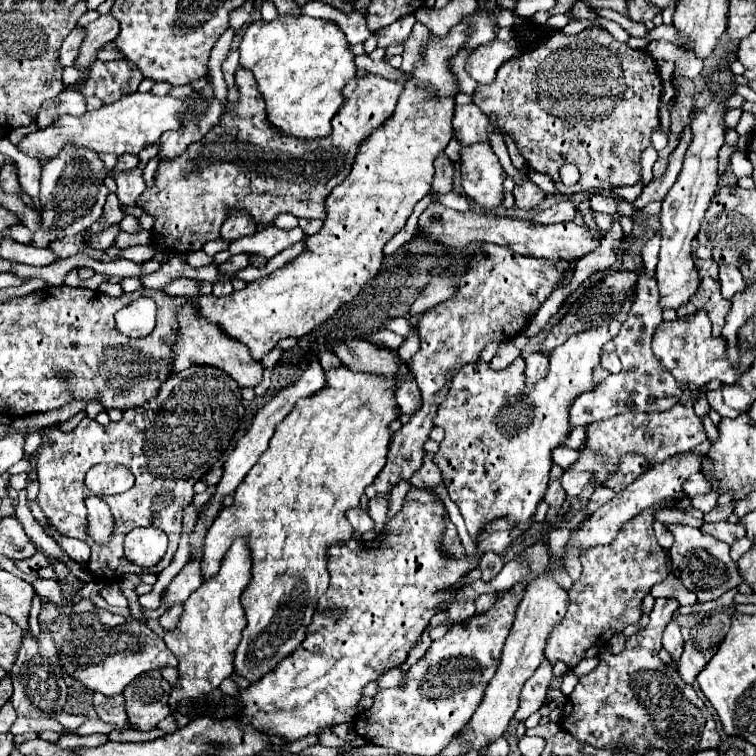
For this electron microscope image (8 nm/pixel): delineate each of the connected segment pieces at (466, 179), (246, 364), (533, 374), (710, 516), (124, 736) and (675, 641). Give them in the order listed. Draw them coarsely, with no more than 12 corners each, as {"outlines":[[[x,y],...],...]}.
{"outlines":[[[488,142],[460,148],[464,194],[486,210],[504,196]],[[186,304],[178,310],[174,370],[214,366],[240,388],[262,364]],[[542,352],[526,356],[526,378],[538,382],[548,374]],[[734,504],[716,506],[704,514],[704,522],[726,520],[734,512]],[[161,729],[148,732],[114,730],[110,741],[144,742],[166,734]],[[674,620],[664,630],[662,646],[678,662],[684,652],[680,626]]]}

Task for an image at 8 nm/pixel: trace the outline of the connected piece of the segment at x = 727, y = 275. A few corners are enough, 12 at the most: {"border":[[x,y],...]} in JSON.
{"border":[[720,266],[722,296],[732,300],[746,288],[738,268]]}

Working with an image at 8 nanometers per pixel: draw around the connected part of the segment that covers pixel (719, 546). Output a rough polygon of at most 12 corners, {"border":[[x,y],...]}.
{"border":[[692,526],[674,534],[672,564],[698,604],[744,578],[726,542]]}

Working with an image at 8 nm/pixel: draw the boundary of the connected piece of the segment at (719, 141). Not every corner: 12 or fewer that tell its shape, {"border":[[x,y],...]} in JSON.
{"border":[[730,68],[708,74],[714,100],[692,120],[682,172],[660,212],[662,310],[700,286],[692,240],[718,190]]}

